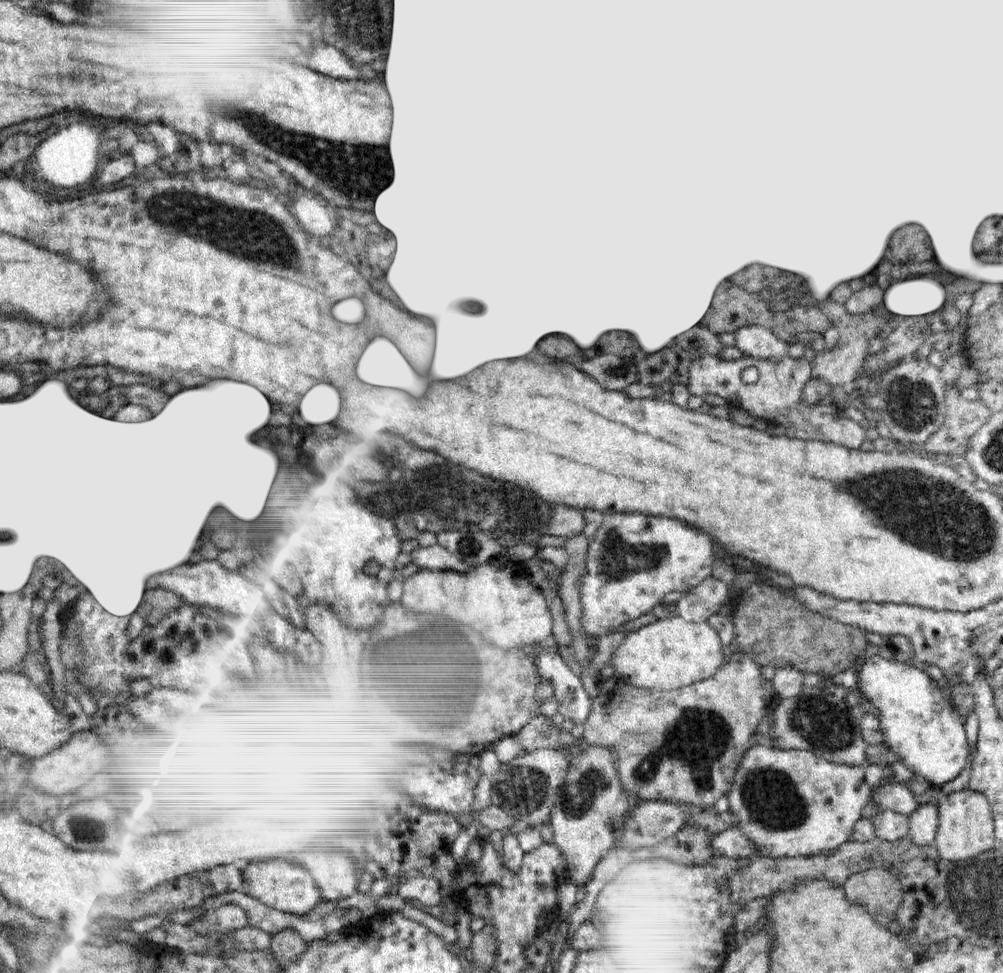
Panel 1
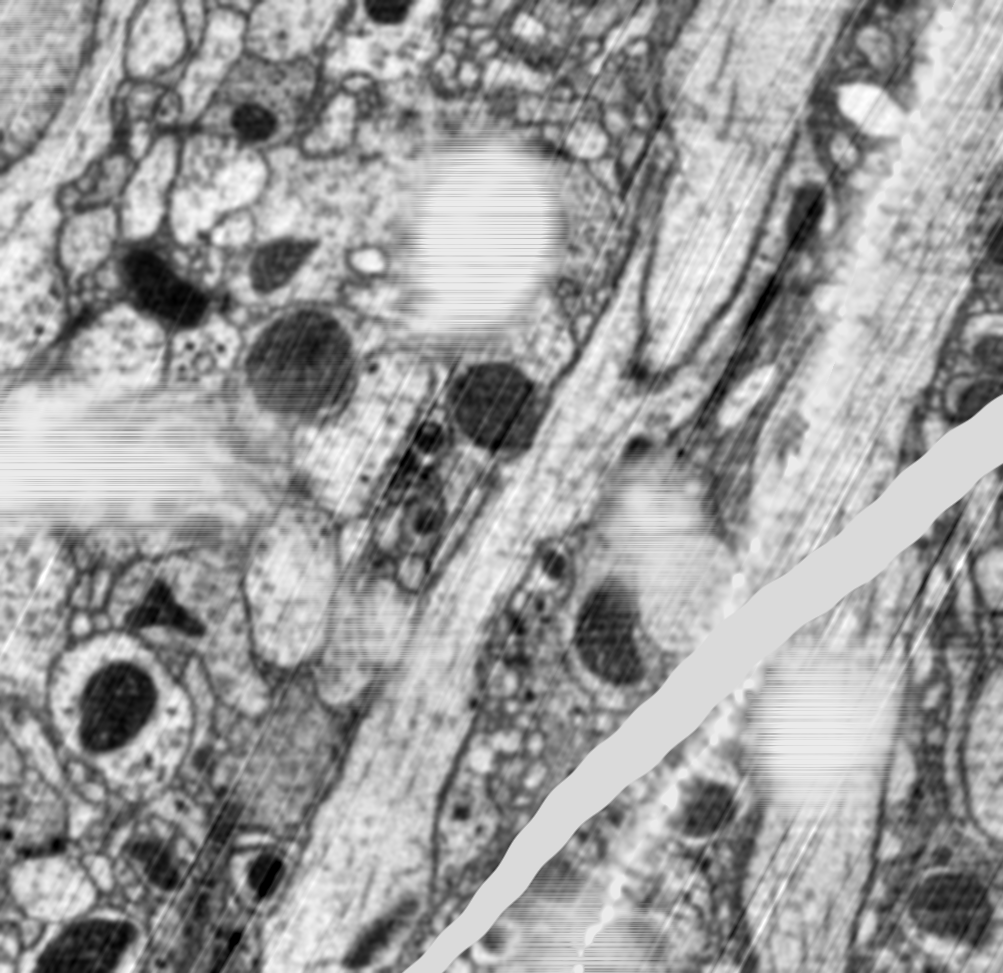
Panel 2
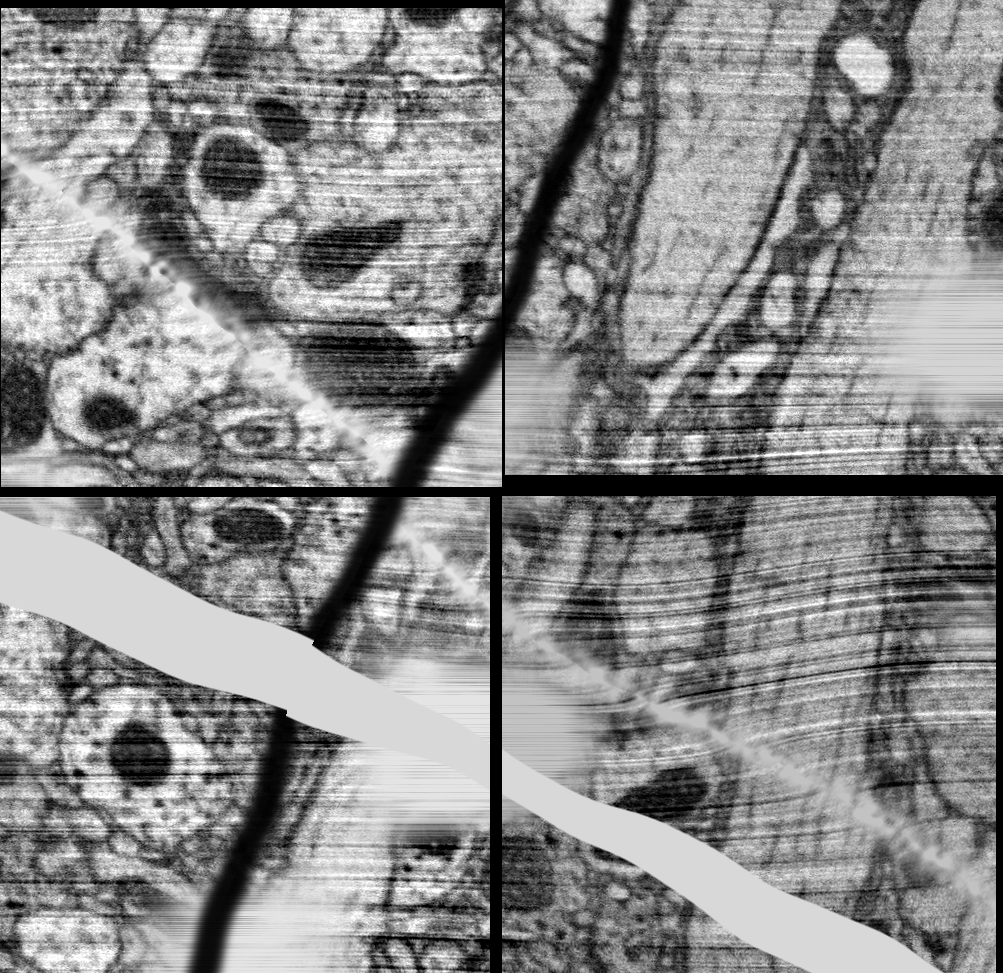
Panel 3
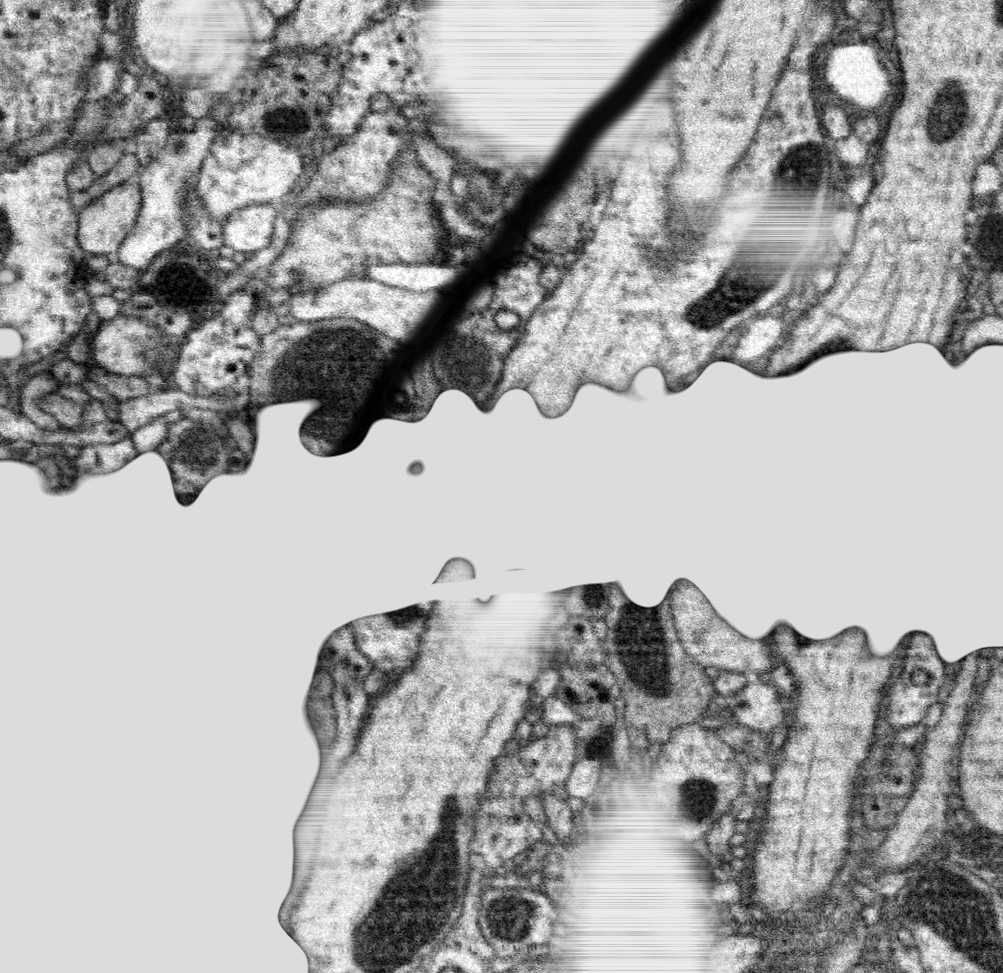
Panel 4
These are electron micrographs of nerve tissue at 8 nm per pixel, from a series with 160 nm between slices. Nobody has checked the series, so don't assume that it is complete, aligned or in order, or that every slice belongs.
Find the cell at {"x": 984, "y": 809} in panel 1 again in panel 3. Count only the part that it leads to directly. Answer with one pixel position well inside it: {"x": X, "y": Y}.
{"x": 70, "y": 946}

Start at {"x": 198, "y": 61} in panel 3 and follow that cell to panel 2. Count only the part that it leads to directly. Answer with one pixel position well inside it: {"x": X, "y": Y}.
{"x": 157, "y": 41}

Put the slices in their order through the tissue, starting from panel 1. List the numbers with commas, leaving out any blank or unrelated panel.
1, 4, 2, 3

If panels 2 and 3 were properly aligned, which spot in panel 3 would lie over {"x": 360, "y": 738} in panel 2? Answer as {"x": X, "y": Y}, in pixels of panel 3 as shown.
{"x": 326, "y": 764}

